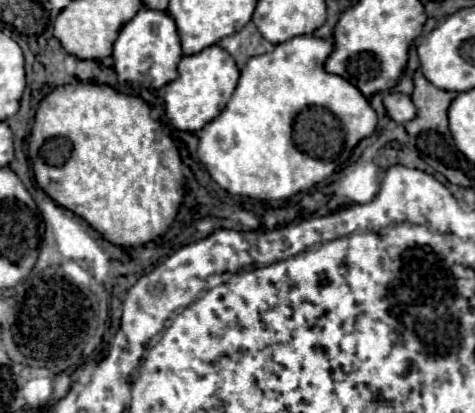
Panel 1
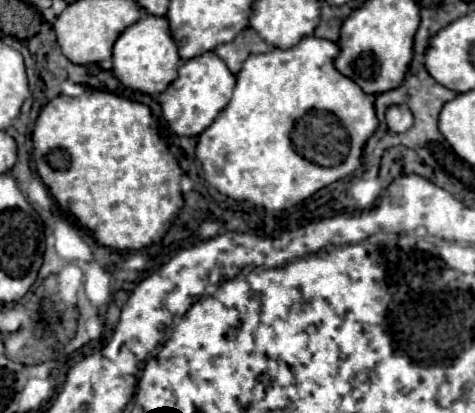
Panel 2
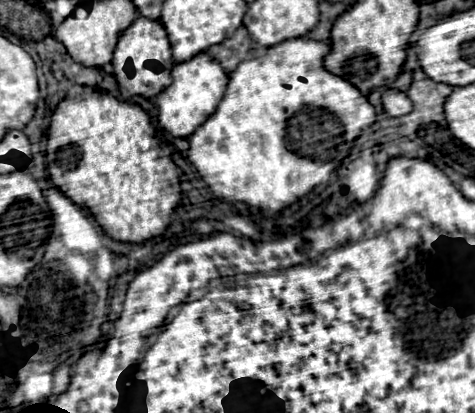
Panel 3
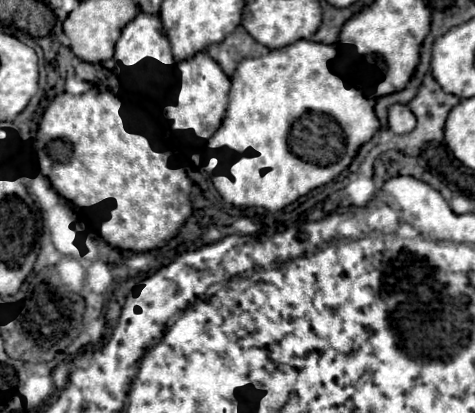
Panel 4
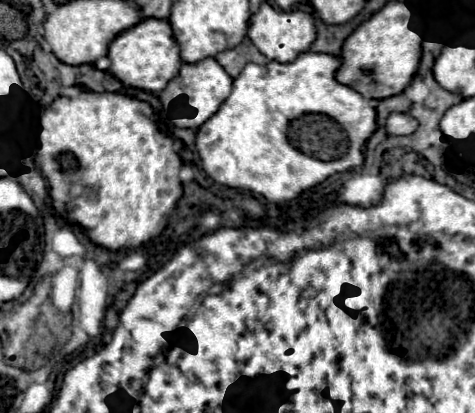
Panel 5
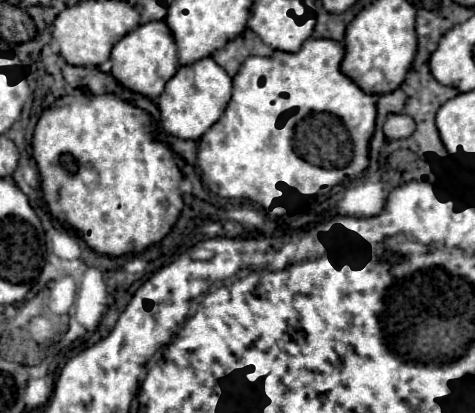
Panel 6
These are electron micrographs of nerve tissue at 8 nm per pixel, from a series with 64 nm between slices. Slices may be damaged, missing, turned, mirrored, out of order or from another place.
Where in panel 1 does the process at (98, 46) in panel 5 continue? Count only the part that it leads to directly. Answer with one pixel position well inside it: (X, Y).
(88, 28)

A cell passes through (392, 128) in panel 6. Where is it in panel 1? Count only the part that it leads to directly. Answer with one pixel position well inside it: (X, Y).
(400, 107)

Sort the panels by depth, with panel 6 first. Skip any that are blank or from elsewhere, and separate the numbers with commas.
6, 5, 2, 4, 3, 1

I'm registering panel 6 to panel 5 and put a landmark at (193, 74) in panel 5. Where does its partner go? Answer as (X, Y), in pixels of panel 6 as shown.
(191, 74)

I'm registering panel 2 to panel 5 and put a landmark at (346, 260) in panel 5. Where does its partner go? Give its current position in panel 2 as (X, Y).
(341, 270)

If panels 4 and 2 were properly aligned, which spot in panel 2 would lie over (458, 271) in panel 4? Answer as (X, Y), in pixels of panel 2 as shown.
(466, 271)

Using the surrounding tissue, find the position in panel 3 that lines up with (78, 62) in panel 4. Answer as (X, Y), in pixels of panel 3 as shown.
(76, 68)

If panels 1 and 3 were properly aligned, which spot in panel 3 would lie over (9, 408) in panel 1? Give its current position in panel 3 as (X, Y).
(9, 404)

